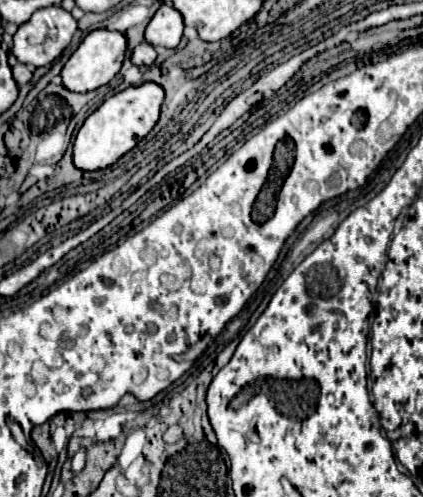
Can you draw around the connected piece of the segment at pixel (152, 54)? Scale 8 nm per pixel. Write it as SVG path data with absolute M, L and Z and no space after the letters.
M143 41L141 45L137 45L137 47L133 49L133 53L131 53L131 61L133 61L135 65L139 65L139 67L149 67L149 65L155 63L155 59L157 59L157 51L155 51L155 47L153 47L151 43L147 43L147 41Z

